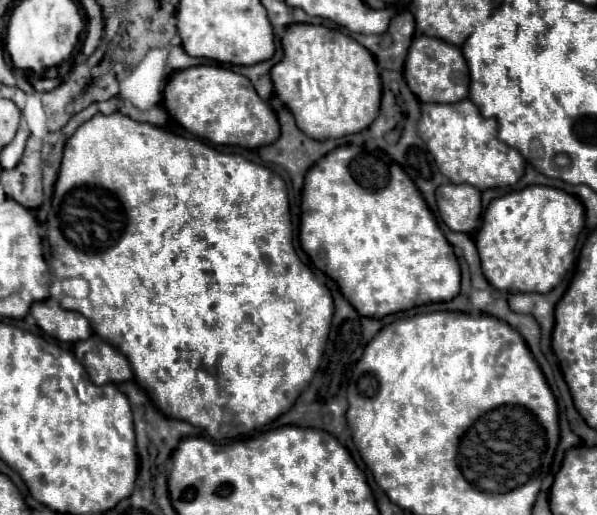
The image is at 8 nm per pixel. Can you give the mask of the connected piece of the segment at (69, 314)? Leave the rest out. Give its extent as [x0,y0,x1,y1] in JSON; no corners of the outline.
[31,299,91,343]

